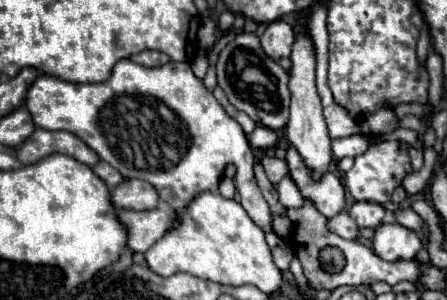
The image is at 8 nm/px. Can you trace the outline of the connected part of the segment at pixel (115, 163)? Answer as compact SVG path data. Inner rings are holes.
M119 60L113 68L111 78L101 84L73 84L41 74L29 88L25 106L31 112L35 126L45 130L65 130L79 136L89 148L93 148L99 154L101 160L109 162L125 178L141 178L151 182L157 188L161 200L171 204L175 210L183 210L201 192L217 192L217 184L223 176L225 166L233 164L236 168L235 187L241 194L241 206L247 210L247 214L257 226L261 226L265 232L273 230L271 210L267 208L267 202L263 200L263 194L255 184L253 171L255 157L251 154L251 146L245 138L243 128L223 110L223 106L215 100L213 92L205 88L203 80L197 82L197 78L193 76L195 74L191 72L189 62L169 62L157 68L145 68L131 60ZM127 116L135 116L139 124L143 118L147 120L149 126L139 132L125 130L125 124L129 124Z

